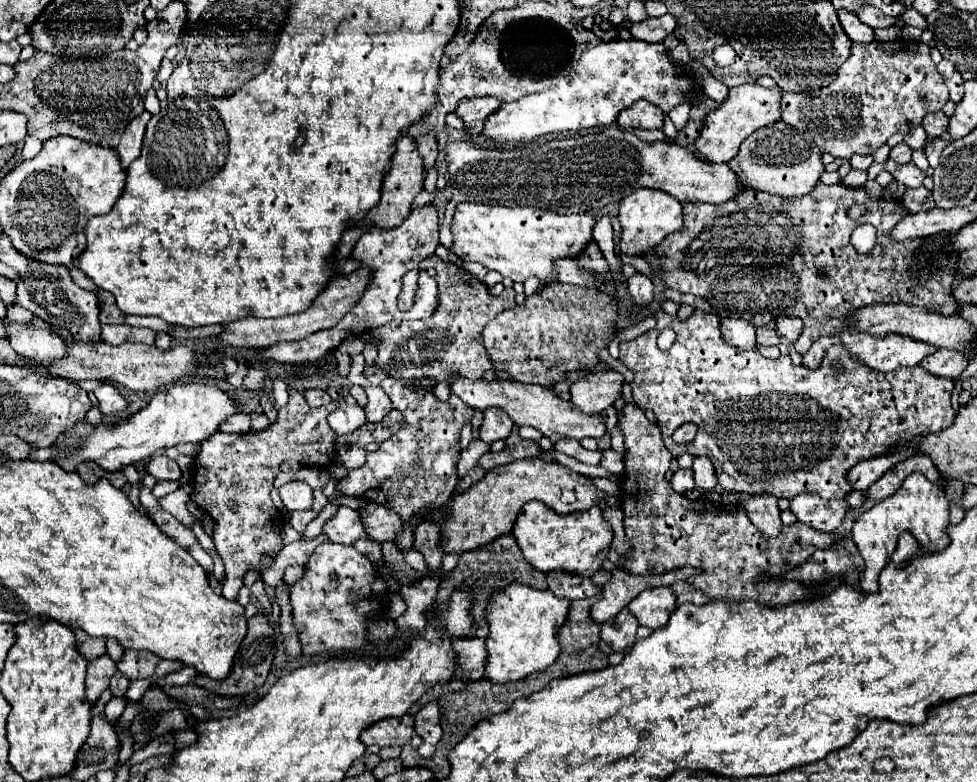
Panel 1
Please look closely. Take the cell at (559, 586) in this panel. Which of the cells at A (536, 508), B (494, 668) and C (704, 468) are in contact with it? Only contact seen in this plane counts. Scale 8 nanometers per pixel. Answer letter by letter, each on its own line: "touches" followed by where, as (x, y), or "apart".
A: touches (576, 574)
B: touches (557, 596)
C: apart

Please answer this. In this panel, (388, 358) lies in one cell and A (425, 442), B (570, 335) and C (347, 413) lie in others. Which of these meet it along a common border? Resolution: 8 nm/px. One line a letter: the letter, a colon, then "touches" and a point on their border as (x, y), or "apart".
A: touches (394, 377)
B: touches (483, 330)
C: apart

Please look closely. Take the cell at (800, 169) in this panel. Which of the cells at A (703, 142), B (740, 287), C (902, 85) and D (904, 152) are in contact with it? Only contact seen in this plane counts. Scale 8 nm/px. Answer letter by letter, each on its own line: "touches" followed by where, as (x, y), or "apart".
A: touches (751, 134)
B: touches (780, 195)
C: touches (804, 132)
D: apart

